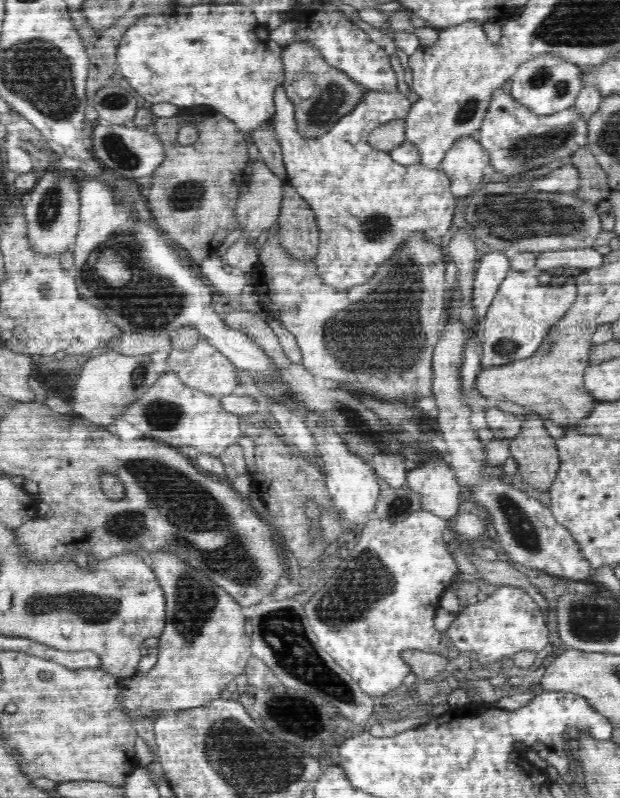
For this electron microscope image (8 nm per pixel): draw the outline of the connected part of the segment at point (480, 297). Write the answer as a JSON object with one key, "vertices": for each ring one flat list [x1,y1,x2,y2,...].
{"vertices":[[492,250,482,255,477,263,473,306,477,310,479,334,481,334,481,324,490,310,496,292,511,270,509,256,504,252]]}

